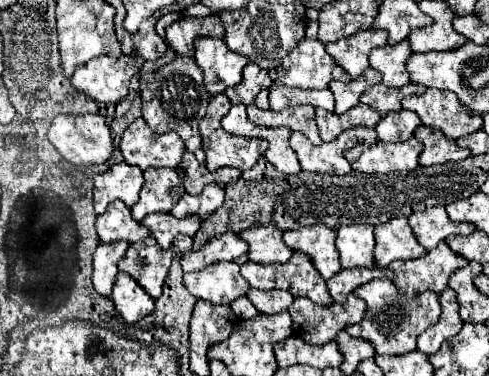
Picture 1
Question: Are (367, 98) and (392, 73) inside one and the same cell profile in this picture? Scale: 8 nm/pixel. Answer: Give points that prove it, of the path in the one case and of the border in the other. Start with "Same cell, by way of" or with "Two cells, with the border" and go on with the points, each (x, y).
Two cells, with the border (382, 83), (387, 87), (401, 88), (403, 87), (403, 85), (407, 85), (407, 83), (410, 82)

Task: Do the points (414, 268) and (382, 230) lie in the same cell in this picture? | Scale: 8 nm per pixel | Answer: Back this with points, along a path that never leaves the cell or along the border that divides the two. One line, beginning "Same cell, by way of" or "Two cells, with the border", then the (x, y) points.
Two cells, with the border (388, 268), (388, 266), (391, 263), (394, 263), (398, 260), (409, 260), (424, 257), (427, 254), (427, 251)

